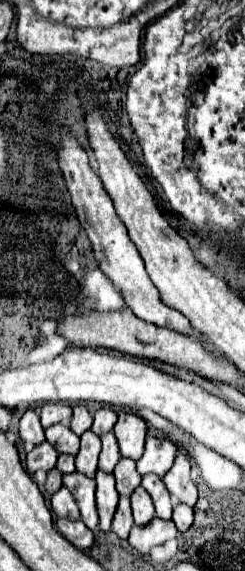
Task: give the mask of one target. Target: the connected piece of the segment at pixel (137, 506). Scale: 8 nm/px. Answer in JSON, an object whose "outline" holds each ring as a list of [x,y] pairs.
{"outline":[[[138,487],[132,493],[132,513],[134,513],[134,523],[136,525],[146,525],[154,517],[154,505],[150,495],[146,493],[144,487]]]}

